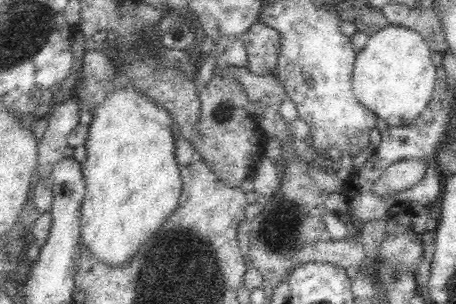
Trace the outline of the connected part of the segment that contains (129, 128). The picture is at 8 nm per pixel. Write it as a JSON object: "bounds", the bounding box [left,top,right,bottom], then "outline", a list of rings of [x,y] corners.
{"bounds":[80,84,183,264],"outline":[[[128,84],[114,89],[93,112],[85,142],[86,161],[82,164],[85,194],[80,212],[80,239],[82,250],[90,252],[104,264],[126,264],[126,260],[130,260],[138,248],[160,228],[160,224],[166,222],[178,208],[183,180],[175,155],[174,136],[170,129],[172,123],[166,109]]]}

